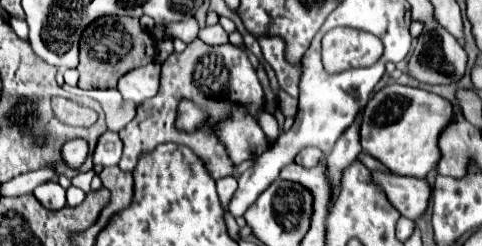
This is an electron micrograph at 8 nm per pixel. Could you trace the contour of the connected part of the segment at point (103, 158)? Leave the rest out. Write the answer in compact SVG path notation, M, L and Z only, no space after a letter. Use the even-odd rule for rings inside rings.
M107 130L97 142L93 160L95 160L95 164L101 164L101 166L117 166L121 160L121 138L119 138L119 134Z

